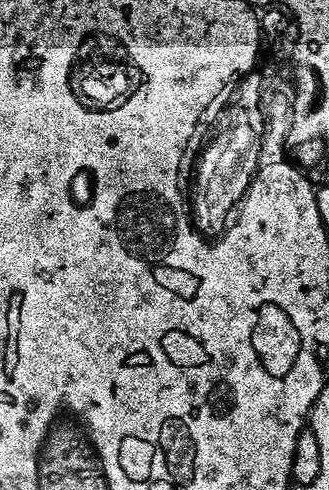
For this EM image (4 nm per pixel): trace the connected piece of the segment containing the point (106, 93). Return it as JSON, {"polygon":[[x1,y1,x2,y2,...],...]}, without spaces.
{"polygon":[[89,28,89,32,77,40,73,60,69,60,65,72,69,72,69,76,65,76,65,80,69,80,69,92,73,92,73,100,77,100,85,112,117,112,117,108,133,104,137,92,141,92,141,84,145,84,145,68,133,60,129,44,125,44,117,32,105,32,105,28]]}

